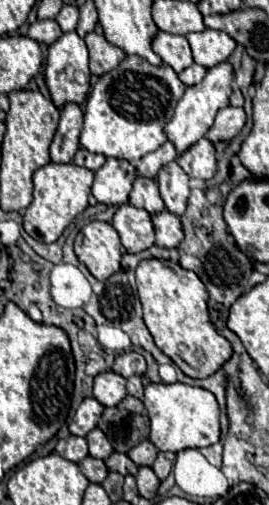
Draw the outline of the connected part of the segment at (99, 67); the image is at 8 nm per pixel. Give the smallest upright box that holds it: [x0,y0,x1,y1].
[85,32,125,76]

